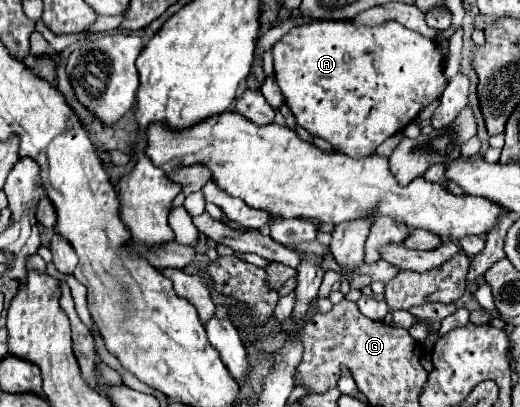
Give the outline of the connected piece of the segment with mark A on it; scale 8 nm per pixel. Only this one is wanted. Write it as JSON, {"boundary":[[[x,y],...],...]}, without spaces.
{"boundary":[[[391,20],[381,26],[355,26],[351,22],[311,22],[289,30],[273,48],[275,80],[281,88],[285,104],[293,112],[297,124],[311,136],[327,140],[333,150],[351,158],[375,154],[375,148],[389,136],[397,134],[417,114],[437,100],[445,90],[443,58],[433,40],[403,28]]]}

